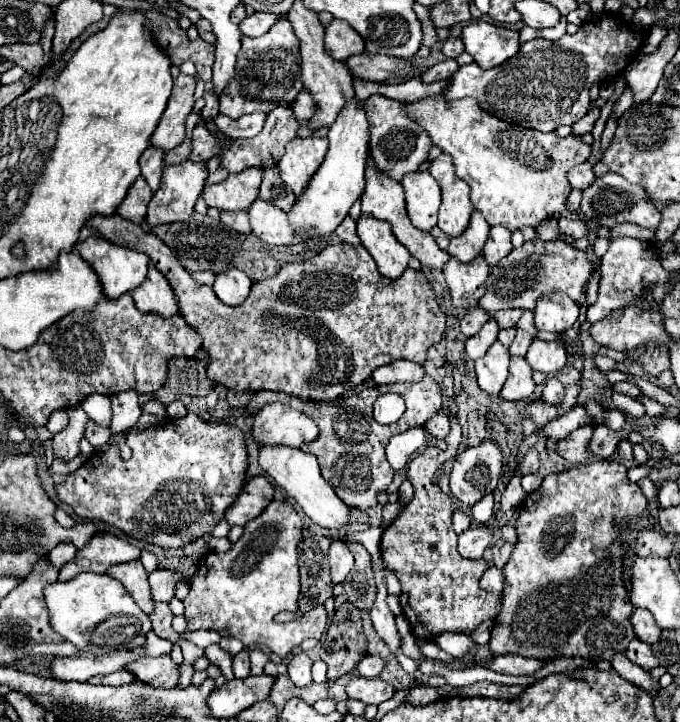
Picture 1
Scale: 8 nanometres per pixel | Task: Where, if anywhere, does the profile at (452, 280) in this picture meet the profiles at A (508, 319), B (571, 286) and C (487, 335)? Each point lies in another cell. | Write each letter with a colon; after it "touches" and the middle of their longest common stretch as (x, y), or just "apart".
A: apart
B: touches (484, 286)
C: apart

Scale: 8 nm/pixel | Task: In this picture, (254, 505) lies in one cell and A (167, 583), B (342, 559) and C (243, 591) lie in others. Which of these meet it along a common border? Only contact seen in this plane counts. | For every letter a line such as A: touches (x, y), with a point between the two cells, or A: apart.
A: apart
B: apart
C: touches (259, 514)

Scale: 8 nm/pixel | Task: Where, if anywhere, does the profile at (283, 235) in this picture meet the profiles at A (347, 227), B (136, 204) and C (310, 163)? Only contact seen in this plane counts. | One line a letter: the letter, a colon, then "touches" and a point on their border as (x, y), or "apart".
A: apart
B: apart
C: apart

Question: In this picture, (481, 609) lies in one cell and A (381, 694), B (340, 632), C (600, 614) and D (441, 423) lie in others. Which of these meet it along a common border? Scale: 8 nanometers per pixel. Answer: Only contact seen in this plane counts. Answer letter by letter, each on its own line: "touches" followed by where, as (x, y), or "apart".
A: apart
B: apart
C: touches (500, 607)
D: touches (449, 423)

